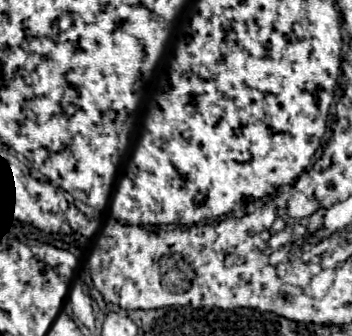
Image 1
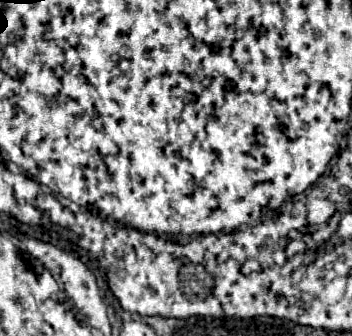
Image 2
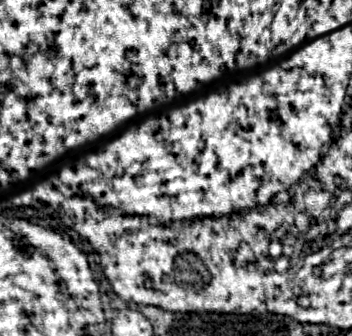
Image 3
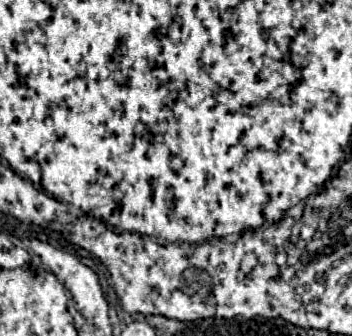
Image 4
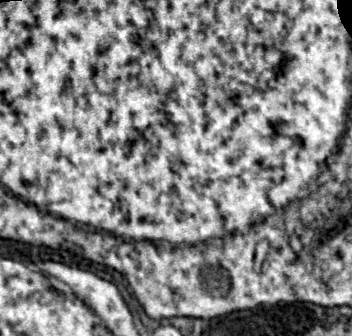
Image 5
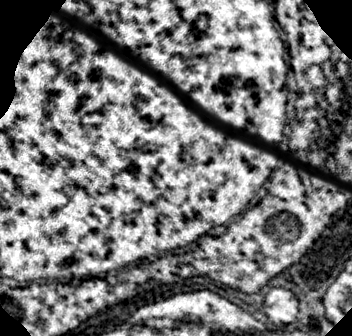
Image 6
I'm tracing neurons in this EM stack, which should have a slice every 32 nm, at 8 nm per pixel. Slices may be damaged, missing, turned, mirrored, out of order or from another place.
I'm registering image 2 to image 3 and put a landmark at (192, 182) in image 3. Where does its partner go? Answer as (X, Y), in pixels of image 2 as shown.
(202, 202)

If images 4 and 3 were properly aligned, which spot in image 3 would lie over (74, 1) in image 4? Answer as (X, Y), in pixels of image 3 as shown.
(81, 15)

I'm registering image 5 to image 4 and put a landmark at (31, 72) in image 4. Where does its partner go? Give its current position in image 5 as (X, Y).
(18, 96)

